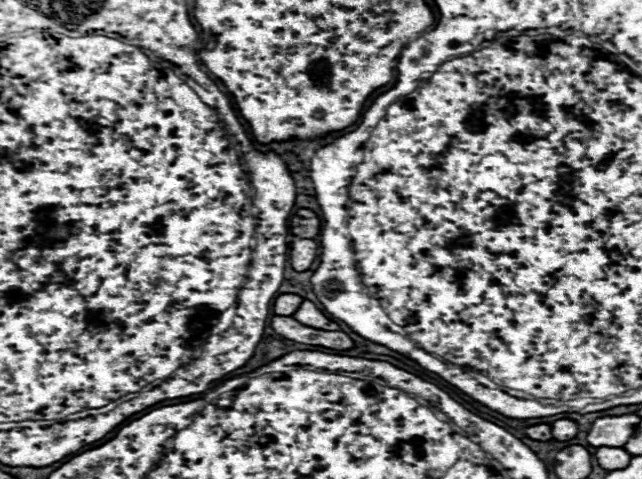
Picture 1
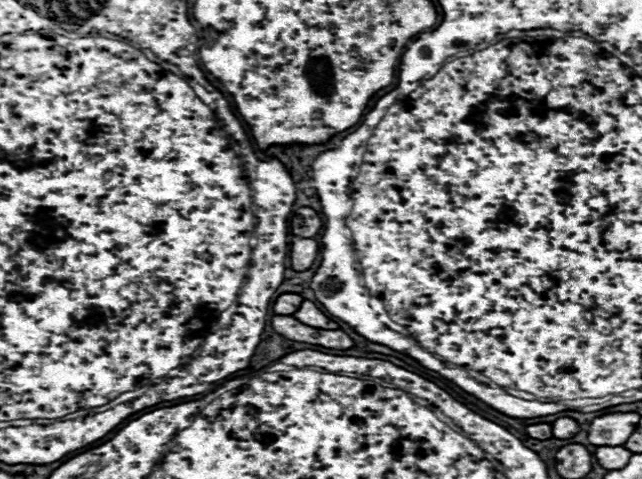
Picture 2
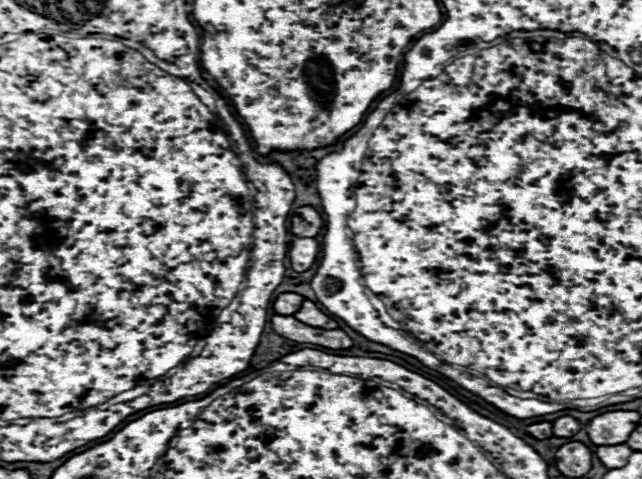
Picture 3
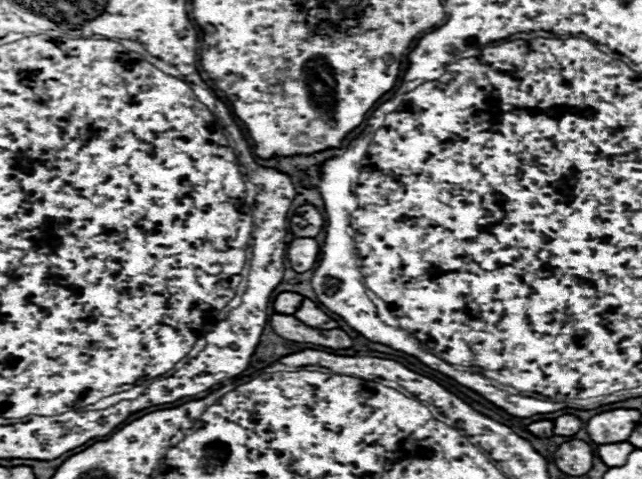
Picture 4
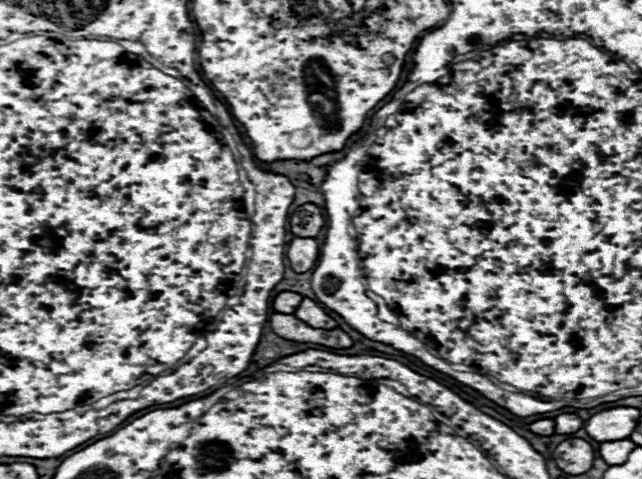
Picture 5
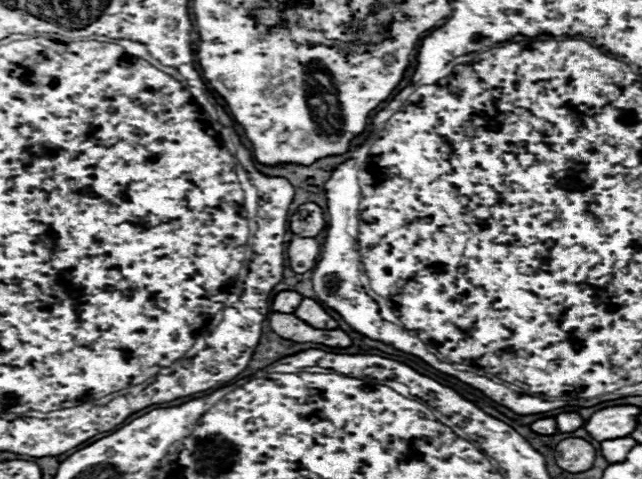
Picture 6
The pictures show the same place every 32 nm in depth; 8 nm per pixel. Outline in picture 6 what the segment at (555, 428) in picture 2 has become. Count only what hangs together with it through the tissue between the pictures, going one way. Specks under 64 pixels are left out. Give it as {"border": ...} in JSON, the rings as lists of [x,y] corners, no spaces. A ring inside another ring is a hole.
{"border":[[[564,412],[556,416],[556,424],[558,424],[558,432],[574,432],[580,426],[584,426],[584,420],[578,412]]]}

